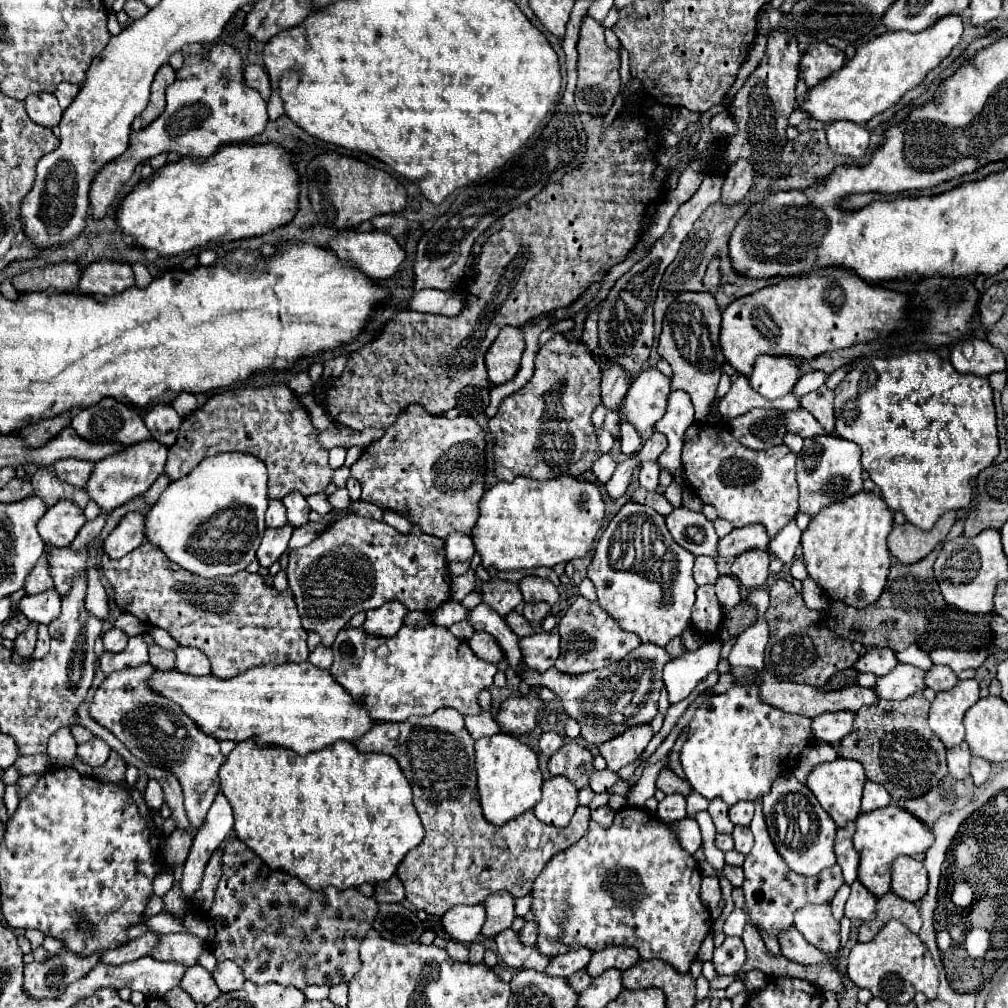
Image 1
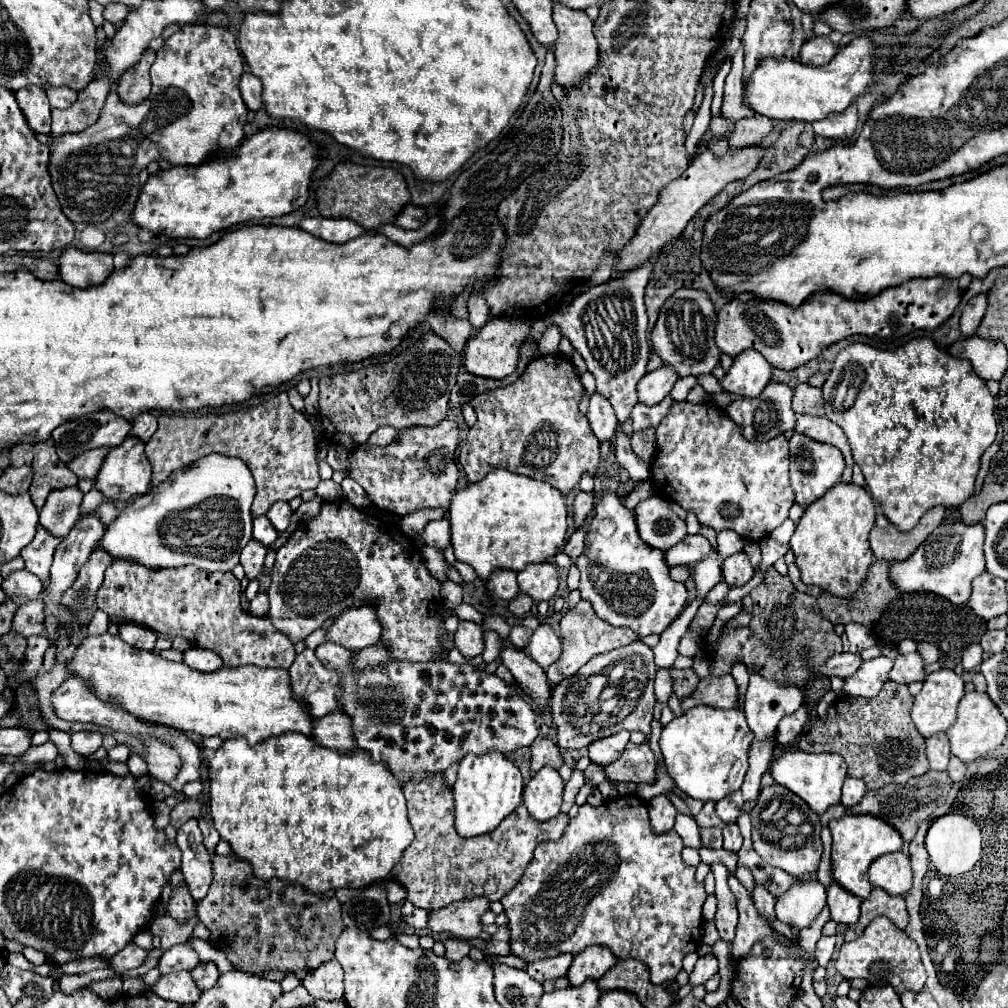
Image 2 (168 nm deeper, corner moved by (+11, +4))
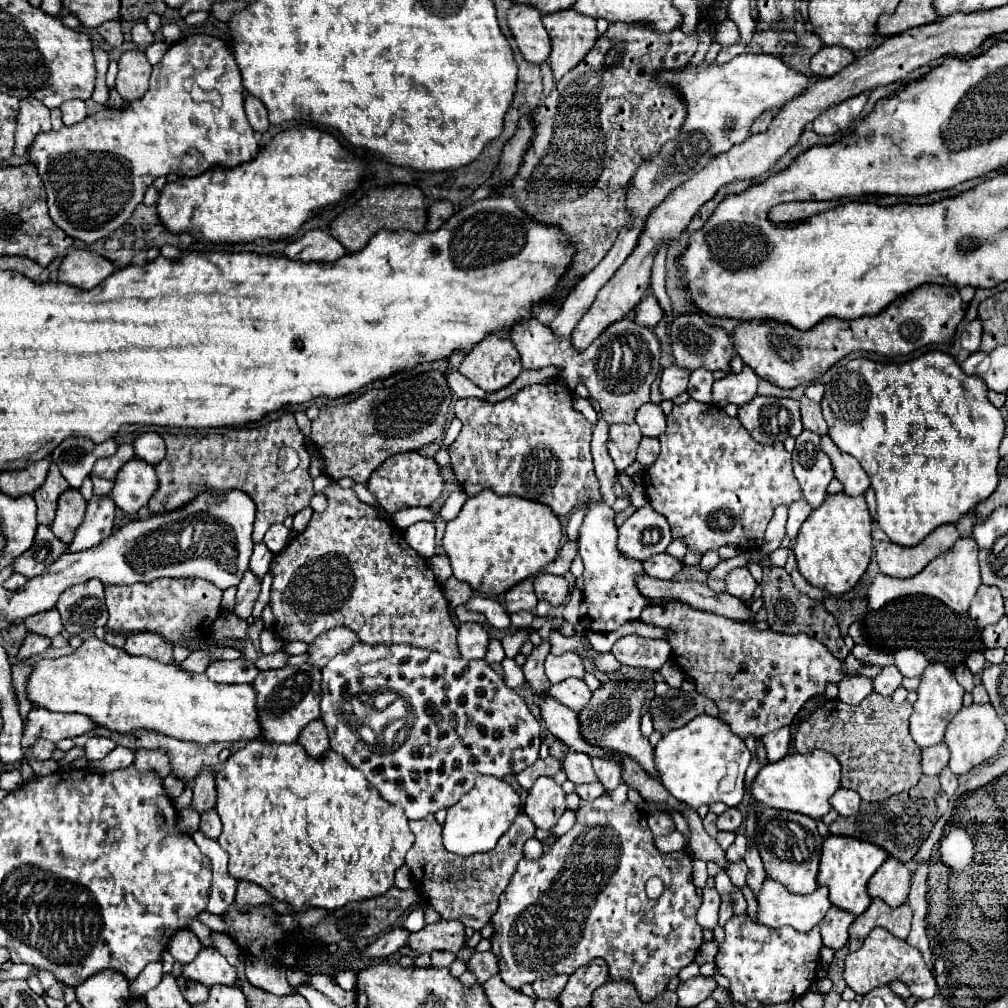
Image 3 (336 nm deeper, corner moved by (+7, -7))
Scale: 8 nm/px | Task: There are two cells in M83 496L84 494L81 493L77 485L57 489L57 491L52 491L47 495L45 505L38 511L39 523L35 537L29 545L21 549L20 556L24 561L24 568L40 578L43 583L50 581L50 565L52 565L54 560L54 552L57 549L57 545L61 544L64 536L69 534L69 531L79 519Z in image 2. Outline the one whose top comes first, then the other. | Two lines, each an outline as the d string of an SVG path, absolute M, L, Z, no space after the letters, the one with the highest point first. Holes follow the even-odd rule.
M77 485L50 492L38 511L39 523L47 532L63 539L79 519L83 496Z
M38 523L35 537L20 552L24 568L40 578L43 583L50 581L50 565L54 560L55 549L61 541L61 537L53 536Z

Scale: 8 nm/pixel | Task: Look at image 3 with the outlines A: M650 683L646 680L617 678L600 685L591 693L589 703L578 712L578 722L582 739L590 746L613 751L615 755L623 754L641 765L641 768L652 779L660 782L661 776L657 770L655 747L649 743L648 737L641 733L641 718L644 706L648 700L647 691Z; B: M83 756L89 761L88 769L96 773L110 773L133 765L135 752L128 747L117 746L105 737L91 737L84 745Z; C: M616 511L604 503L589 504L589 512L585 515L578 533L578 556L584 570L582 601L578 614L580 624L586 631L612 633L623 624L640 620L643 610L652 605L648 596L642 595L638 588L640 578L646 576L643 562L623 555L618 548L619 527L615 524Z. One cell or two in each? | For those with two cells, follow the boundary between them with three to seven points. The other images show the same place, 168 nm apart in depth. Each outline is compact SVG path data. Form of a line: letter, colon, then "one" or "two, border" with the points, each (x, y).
A: one
B: two, border (117, 746), (101, 759), (89, 762)
C: one

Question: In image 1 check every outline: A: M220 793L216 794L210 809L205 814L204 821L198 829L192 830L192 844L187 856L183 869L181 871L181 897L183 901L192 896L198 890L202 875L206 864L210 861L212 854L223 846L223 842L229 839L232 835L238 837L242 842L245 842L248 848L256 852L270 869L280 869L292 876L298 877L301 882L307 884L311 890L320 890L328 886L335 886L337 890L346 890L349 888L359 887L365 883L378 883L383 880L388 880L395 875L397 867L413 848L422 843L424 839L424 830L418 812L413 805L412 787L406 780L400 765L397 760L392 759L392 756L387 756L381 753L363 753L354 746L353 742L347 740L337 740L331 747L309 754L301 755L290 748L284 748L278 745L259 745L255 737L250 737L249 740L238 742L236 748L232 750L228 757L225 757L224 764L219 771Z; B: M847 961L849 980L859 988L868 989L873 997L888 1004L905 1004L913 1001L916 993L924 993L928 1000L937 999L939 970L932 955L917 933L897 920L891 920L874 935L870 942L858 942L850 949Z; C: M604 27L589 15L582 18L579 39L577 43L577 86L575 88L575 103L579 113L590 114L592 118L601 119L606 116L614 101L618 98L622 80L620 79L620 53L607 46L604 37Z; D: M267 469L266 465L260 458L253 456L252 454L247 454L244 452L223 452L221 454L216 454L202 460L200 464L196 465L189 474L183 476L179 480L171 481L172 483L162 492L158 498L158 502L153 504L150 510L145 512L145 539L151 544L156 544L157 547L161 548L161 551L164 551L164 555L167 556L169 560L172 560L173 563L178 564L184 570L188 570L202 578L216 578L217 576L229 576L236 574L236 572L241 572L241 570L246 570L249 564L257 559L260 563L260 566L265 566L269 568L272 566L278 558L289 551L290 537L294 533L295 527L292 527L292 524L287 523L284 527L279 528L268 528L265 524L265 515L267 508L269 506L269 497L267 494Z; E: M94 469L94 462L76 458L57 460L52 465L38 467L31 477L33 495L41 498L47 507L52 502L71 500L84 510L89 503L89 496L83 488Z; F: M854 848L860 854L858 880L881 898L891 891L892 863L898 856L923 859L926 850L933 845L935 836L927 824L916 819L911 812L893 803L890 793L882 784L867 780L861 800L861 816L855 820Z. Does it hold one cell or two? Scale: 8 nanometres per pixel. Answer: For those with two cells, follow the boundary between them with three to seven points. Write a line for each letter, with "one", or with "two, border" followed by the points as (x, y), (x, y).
A: two, border (220, 793), (227, 800), (232, 811), (233, 834)
B: one
C: one
D: two, border (266, 527), (255, 554), (256, 558)
E: two, border (51, 465), (52, 472), (57, 479), (82, 489)
F: two, border (893, 803), (877, 808), (861, 813)

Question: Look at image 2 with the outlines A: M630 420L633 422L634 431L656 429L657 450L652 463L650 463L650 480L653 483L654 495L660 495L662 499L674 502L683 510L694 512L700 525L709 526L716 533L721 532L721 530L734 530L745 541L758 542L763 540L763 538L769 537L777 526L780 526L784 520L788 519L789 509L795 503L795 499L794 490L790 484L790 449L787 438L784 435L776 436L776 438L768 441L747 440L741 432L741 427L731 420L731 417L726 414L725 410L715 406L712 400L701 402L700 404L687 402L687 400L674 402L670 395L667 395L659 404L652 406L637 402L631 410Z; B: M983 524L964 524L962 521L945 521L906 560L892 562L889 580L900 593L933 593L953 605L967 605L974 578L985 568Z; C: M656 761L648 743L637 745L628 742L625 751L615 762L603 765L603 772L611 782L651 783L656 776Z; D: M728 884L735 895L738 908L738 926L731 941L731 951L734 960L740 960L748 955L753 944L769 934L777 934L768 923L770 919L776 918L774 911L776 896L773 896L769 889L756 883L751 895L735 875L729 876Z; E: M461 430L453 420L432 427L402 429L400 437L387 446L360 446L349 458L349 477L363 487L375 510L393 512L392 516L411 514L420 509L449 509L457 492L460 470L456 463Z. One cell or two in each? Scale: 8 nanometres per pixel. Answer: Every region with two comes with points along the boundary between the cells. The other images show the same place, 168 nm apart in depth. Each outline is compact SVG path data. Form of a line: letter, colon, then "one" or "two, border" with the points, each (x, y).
A: two, border (674, 402), (666, 415), (656, 428)
B: one
C: one
D: two, border (752, 895), (753, 906), (757, 913), (767, 921)
E: one

